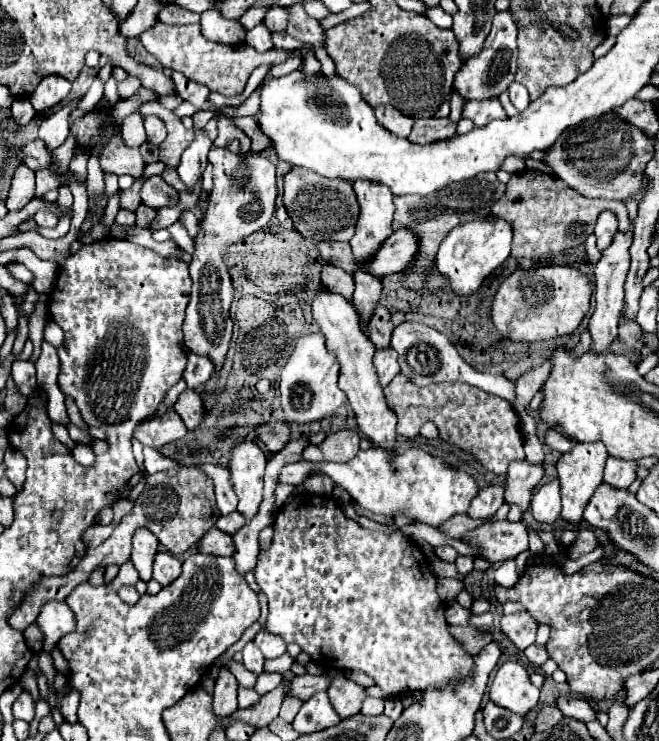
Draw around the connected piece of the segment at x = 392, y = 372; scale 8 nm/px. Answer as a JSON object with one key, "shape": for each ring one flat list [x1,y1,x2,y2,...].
{"shape":[[390,346,386,350,376,350,374,366,376,366,376,372,378,372,378,378,380,378,382,386,386,386,400,372,400,366,398,366,396,358,398,358,398,354]]}

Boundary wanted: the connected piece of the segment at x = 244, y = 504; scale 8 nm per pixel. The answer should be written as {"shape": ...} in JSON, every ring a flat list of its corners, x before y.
{"shape":[[242,442,232,448,230,474,234,490,240,498,238,512,244,516,244,524,248,524,256,510,260,508,262,498,262,478,264,478,266,456,256,442]]}

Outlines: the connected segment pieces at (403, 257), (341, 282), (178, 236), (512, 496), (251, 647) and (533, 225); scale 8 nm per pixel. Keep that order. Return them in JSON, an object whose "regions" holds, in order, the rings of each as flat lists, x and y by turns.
{"regions":[[[398,230,396,234,388,236,388,242,384,242,380,250,376,250,376,258,368,262,368,272,376,274,378,278,402,272,414,260,416,250,416,236,412,236,408,230]],[[324,264,324,266,322,266,320,280,322,280,322,286,328,288,328,290,332,290,334,294,344,296,346,300,352,298,352,292,354,292,354,278,352,278,350,274,346,274,344,270,334,268,334,266,330,266,330,264]],[[177,221,168,228,168,232,172,234,172,238,174,238,174,242,184,250,184,252,188,252,188,254,192,254,192,250,194,250,194,240,188,236,188,232,186,232,186,228,184,225]],[[526,460,512,462,508,466,508,476,506,476,506,484,504,484,504,488,506,488,504,502,510,506,519,506,526,511,542,476,544,476,542,466,532,466]],[[248,642,246,646,244,646,244,650,242,650,242,654,244,654,244,666,250,670,250,672,256,672,256,674,262,674,264,672,264,656,262,656,262,652,260,652,260,648,254,644,254,642]],[[524,170,512,174,506,184,506,194,492,206,492,216,510,222,514,232,514,258,540,258,548,252,564,252,584,244,586,238,594,232,596,218,602,210,612,210,616,214,619,231,626,232,630,228,628,210,622,202,582,198,578,192,574,192,552,174]]]}

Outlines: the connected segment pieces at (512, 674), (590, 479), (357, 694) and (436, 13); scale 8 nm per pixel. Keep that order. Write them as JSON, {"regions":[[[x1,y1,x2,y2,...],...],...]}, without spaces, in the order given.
{"regions":[[[504,662,498,668,488,692,494,704,508,708,520,716,532,710,538,704,540,696,540,690,532,686,526,668,522,668,518,662]],[[578,442,574,444,572,452,562,454,562,458,558,460,556,468,558,468,558,476,560,476,560,494,562,494,562,520,570,522,570,524,580,524,584,518,584,506,590,502,596,486,602,484,602,472,604,472,604,462,608,458,608,452,604,450,602,442]],[[338,672,336,678,332,680,332,686,328,688,328,696,330,696,334,710,344,720,344,718,356,716,360,712,362,702,366,698,366,688]],[[440,6,426,8,426,10,424,10,424,16,430,18,430,22,434,22,438,28,450,28,450,26,452,26,452,16,446,14]]]}

